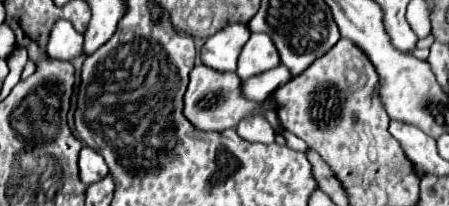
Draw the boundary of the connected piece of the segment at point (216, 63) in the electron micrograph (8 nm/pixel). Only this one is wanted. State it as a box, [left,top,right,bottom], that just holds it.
[200,23,250,73]

